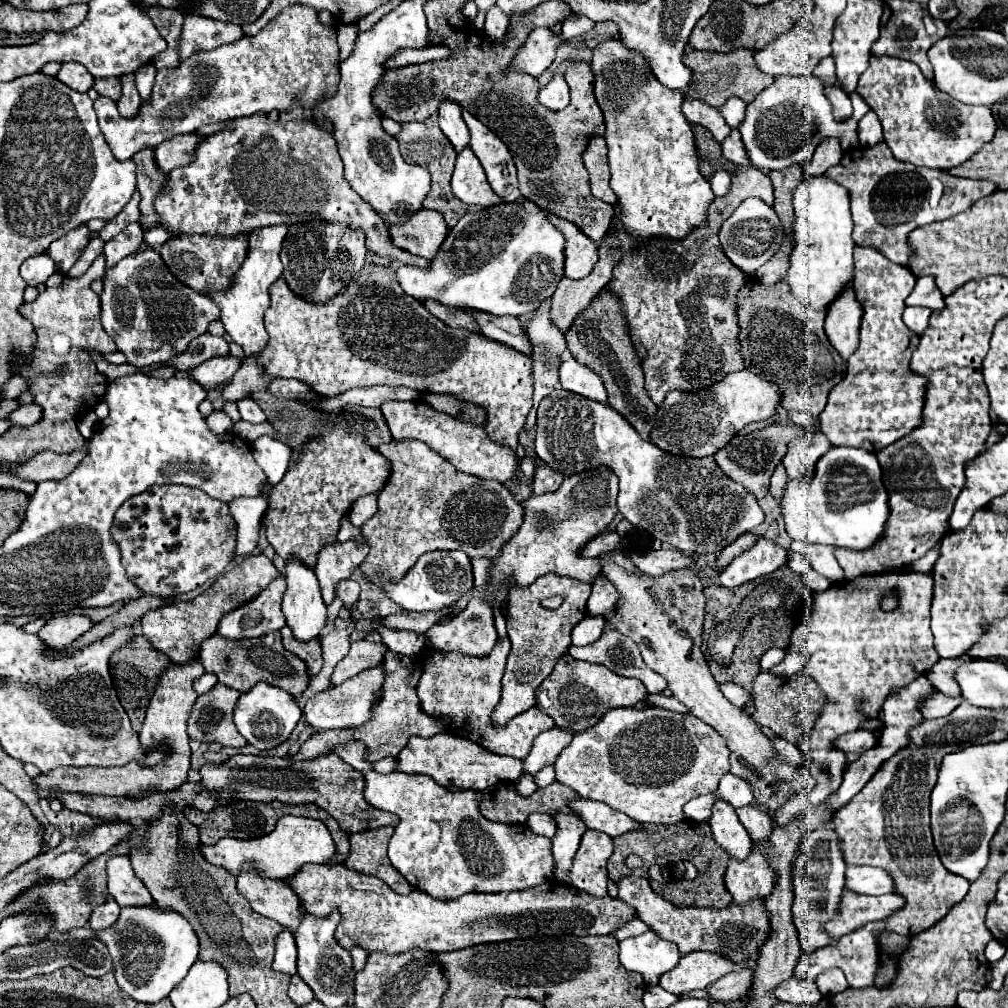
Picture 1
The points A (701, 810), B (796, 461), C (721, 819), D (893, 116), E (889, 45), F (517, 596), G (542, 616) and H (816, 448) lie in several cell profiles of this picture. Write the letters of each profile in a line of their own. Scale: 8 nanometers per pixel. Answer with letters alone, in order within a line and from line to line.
A
B H
C
D
E
F G

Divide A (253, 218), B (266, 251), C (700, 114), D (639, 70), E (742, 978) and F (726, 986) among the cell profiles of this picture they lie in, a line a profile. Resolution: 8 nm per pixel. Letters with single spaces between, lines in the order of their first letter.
A
B
C
D
E F

